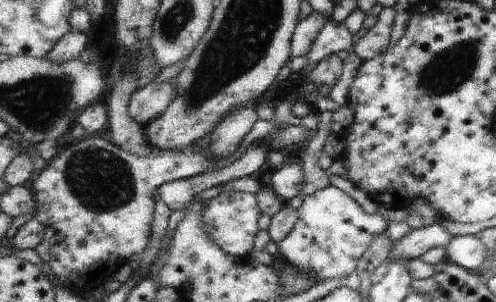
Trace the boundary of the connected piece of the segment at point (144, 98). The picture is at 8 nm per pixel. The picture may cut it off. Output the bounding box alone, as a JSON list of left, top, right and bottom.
[129,80,176,126]

